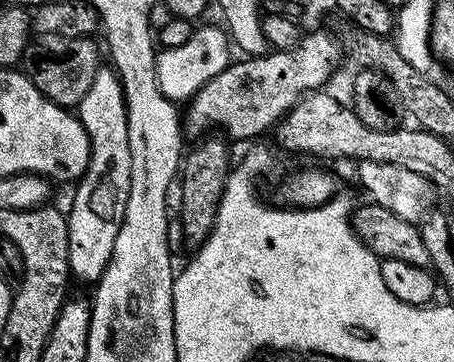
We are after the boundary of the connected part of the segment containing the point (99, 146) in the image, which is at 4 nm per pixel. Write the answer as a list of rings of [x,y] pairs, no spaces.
[[[112,69],[98,70],[87,96],[75,108],[89,133],[89,167],[76,183],[69,219],[69,272],[81,282],[96,283],[111,260],[127,196],[131,192],[131,144],[127,140],[127,108],[120,80]]]

